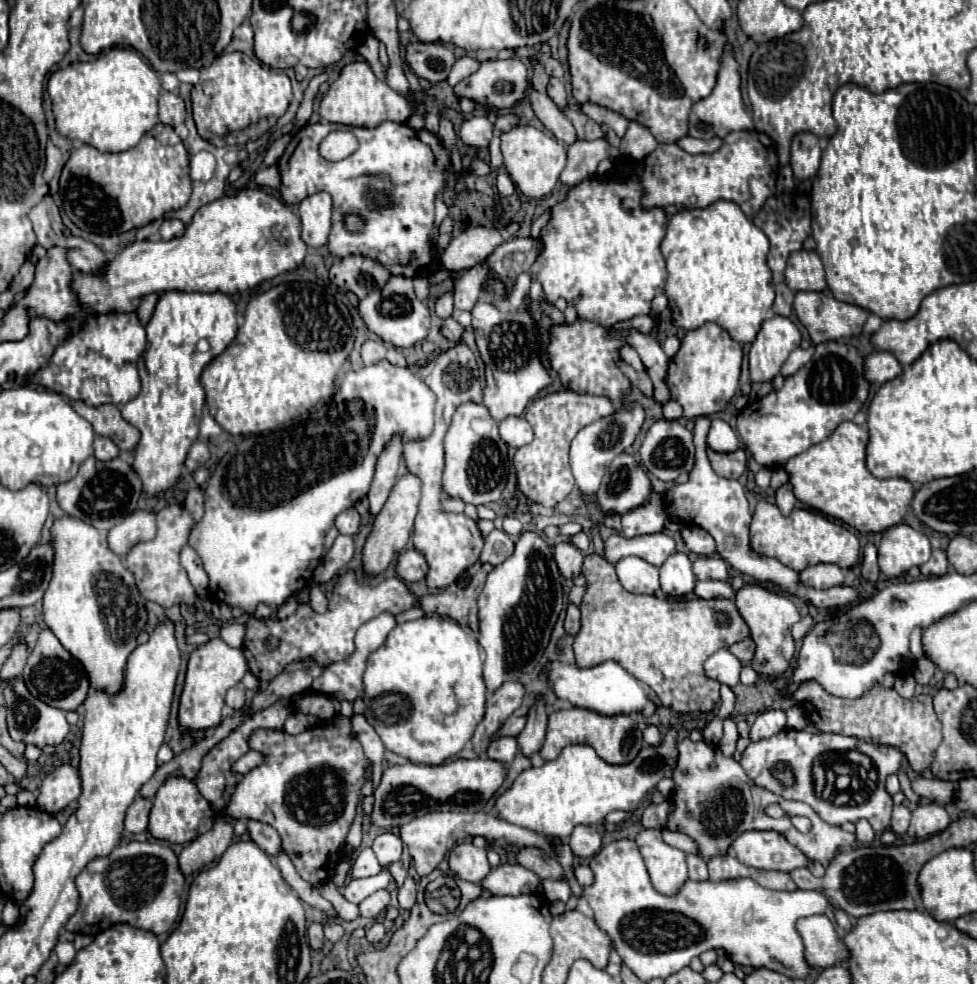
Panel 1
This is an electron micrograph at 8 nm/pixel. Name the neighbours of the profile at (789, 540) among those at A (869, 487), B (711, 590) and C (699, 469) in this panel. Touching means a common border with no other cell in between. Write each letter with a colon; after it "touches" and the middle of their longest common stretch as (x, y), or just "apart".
A: touches (817, 510)
B: apart
C: touches (763, 553)

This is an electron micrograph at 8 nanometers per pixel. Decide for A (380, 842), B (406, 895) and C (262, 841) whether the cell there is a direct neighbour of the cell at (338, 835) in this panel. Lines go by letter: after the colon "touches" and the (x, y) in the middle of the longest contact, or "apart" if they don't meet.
A: apart
B: apart
C: touches (271, 826)

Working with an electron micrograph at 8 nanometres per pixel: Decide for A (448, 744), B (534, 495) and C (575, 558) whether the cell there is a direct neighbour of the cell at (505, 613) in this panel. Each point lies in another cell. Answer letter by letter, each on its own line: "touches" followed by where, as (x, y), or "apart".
A: touches (483, 664)
B: apart
C: touches (556, 562)

